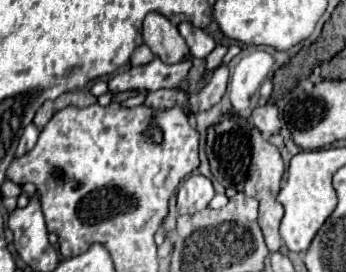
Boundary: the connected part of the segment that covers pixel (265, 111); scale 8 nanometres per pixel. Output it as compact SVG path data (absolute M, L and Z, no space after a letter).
M270 103L260 105L252 111L252 123L258 127L264 135L274 135L280 131L280 121L278 121L278 109Z

